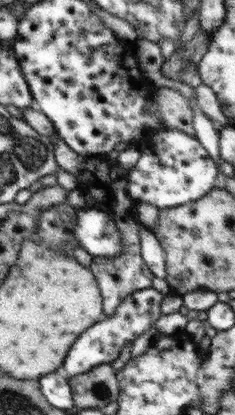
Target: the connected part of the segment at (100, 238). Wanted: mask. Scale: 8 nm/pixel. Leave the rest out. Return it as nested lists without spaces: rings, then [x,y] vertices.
[[[95,207],[76,209],[72,233],[90,256],[113,259],[122,253],[120,233],[114,221]]]

